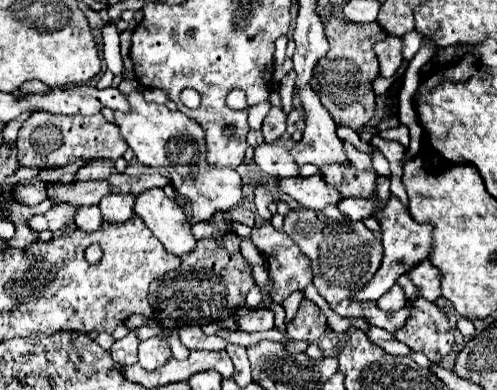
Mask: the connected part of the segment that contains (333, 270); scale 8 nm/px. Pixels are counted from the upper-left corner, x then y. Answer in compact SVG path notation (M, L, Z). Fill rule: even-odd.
M327 206L323 212L311 212L307 208L299 208L299 210L289 210L285 214L283 230L287 232L287 236L291 236L291 240L295 240L295 244L299 244L299 248L311 260L313 284L339 316L365 318L369 324L379 326L391 334L395 334L407 322L407 316L411 316L413 302L409 302L409 306L401 308L399 312L383 312L377 308L377 302L351 300L351 296L355 296L355 292L363 288L363 284L367 284L371 276L375 276L383 258L381 240L377 240L363 222L347 220L337 206Z

